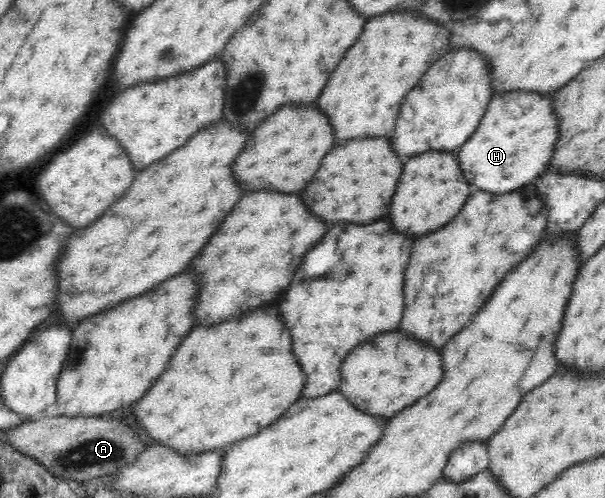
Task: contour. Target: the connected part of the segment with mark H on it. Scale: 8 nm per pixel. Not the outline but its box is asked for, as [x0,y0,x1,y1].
[456,91,558,194]

